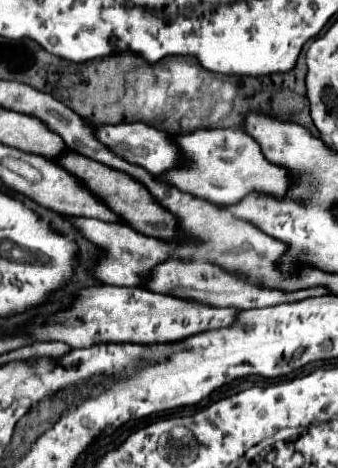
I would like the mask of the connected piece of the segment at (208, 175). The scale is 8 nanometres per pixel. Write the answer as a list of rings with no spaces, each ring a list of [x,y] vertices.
[[[199,130],[187,136],[175,136],[175,140],[179,148],[183,148],[187,166],[177,168],[175,172],[165,172],[159,180],[169,182],[193,196],[207,198],[209,202],[231,206],[241,202],[251,192],[283,200],[295,182],[291,180],[293,176],[287,168],[267,162],[261,146],[243,130]]]

